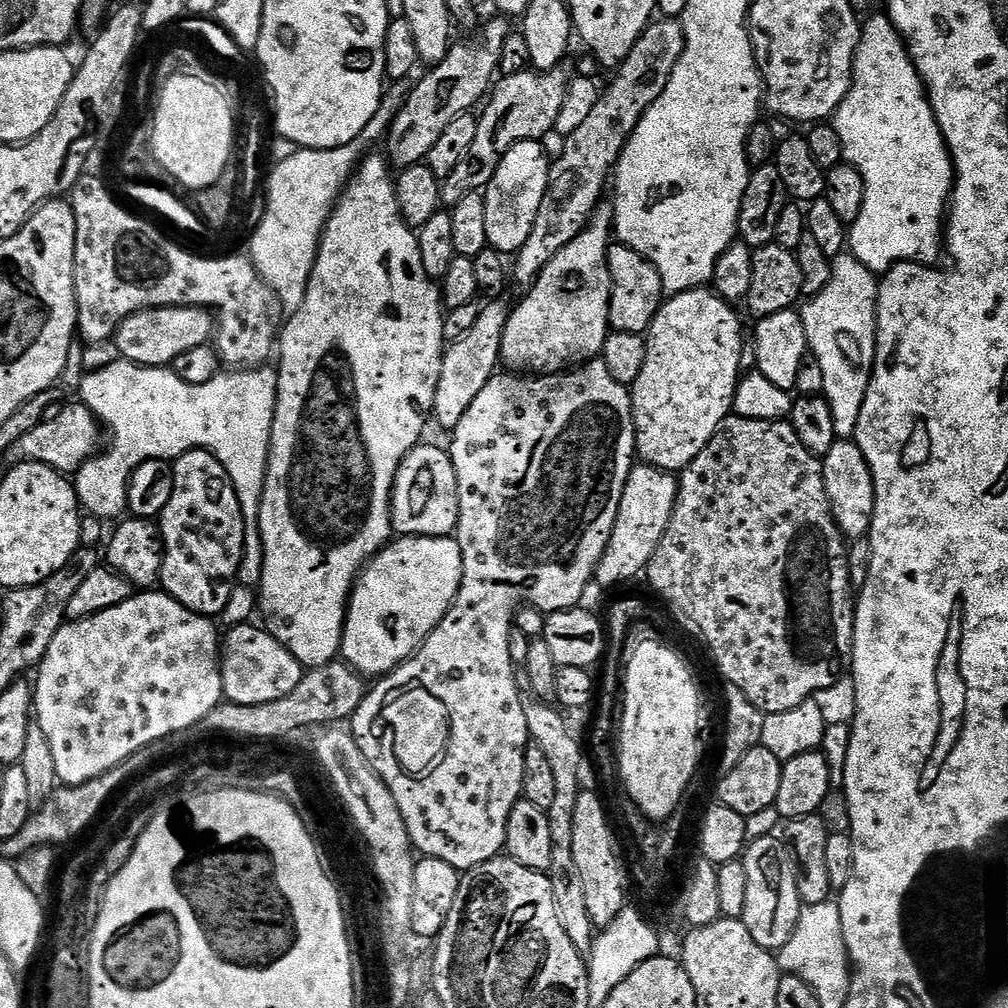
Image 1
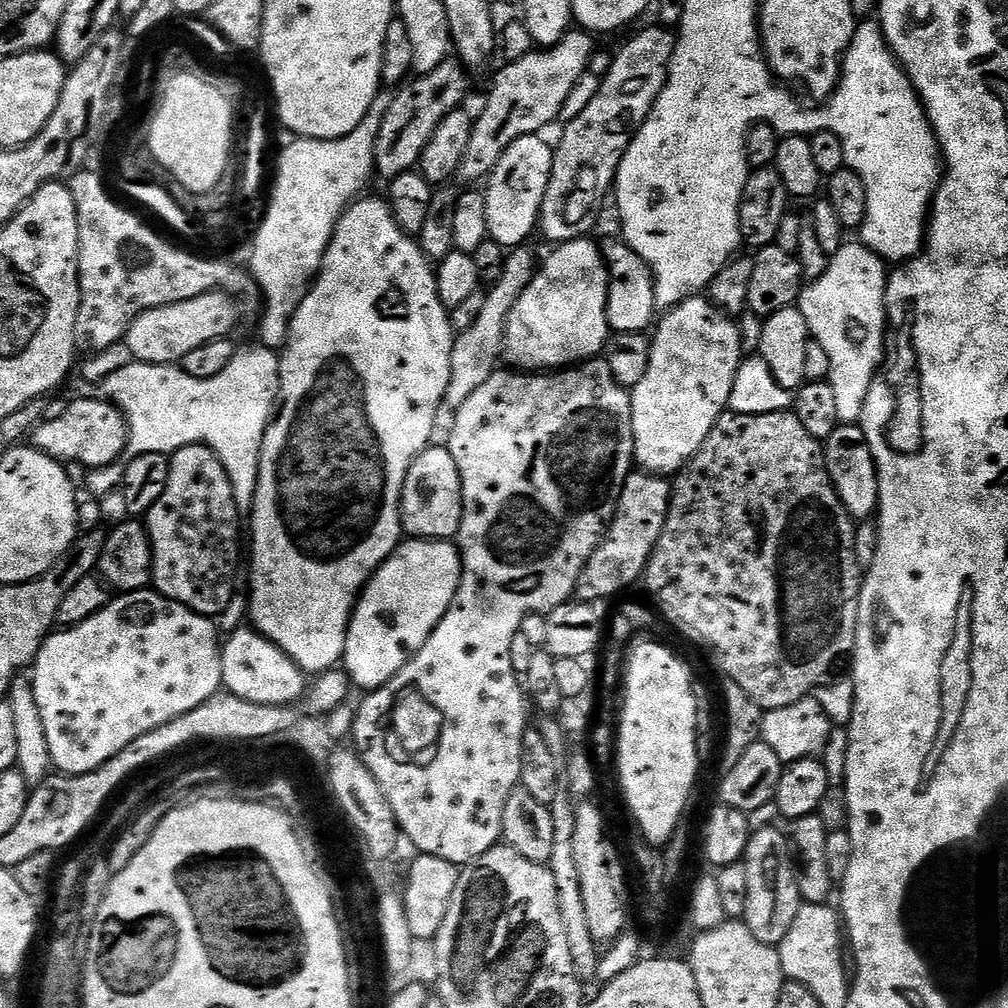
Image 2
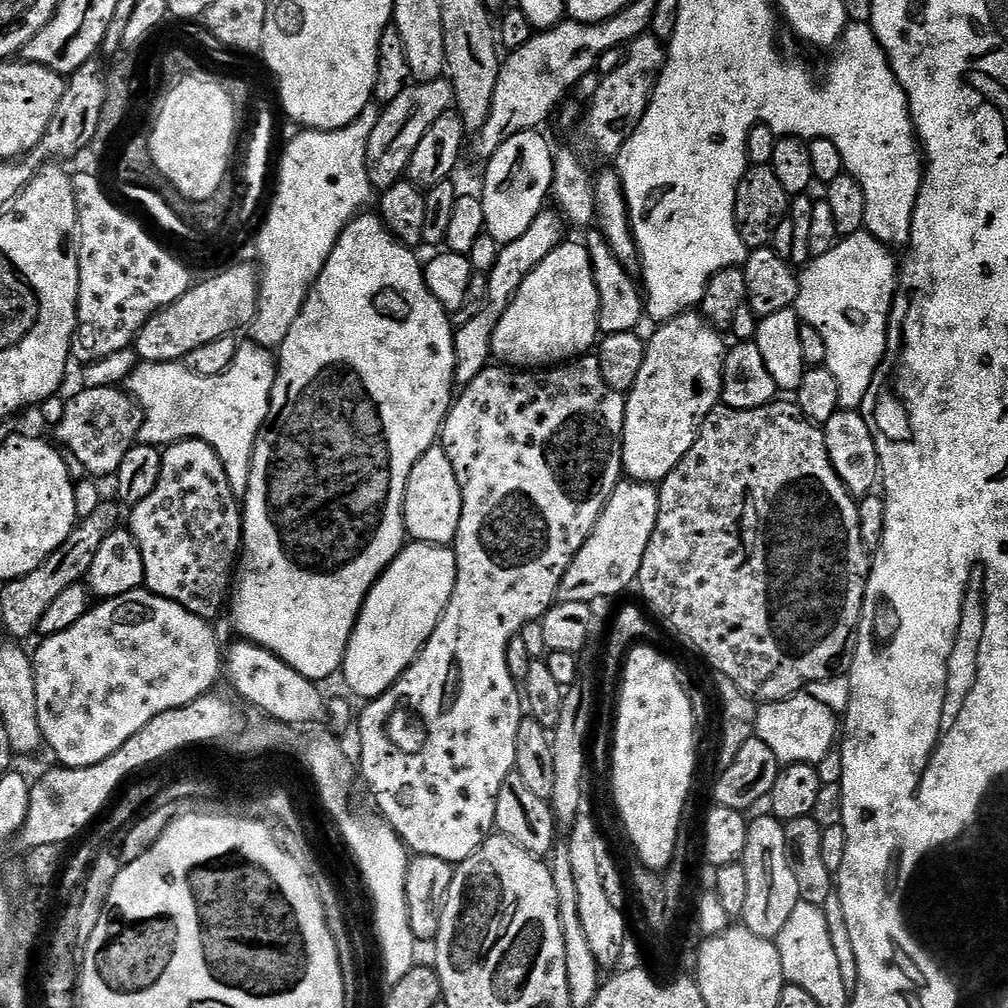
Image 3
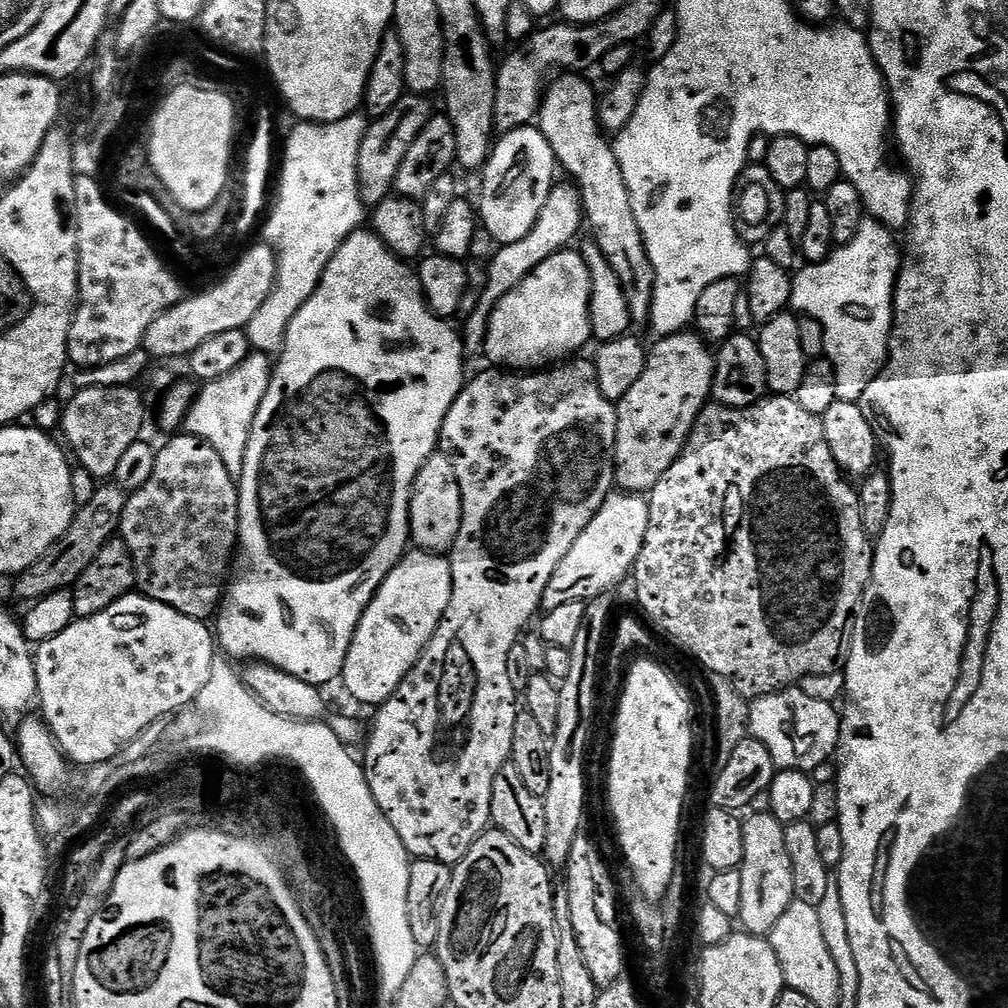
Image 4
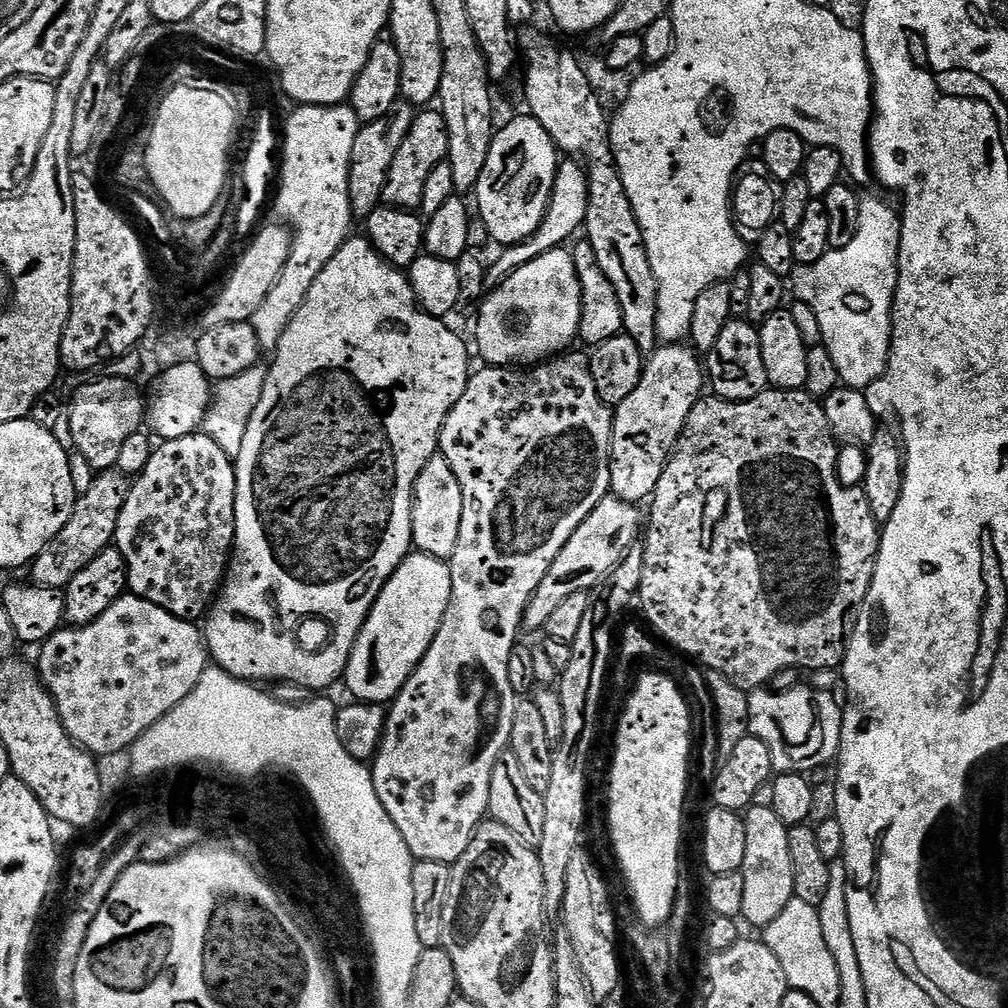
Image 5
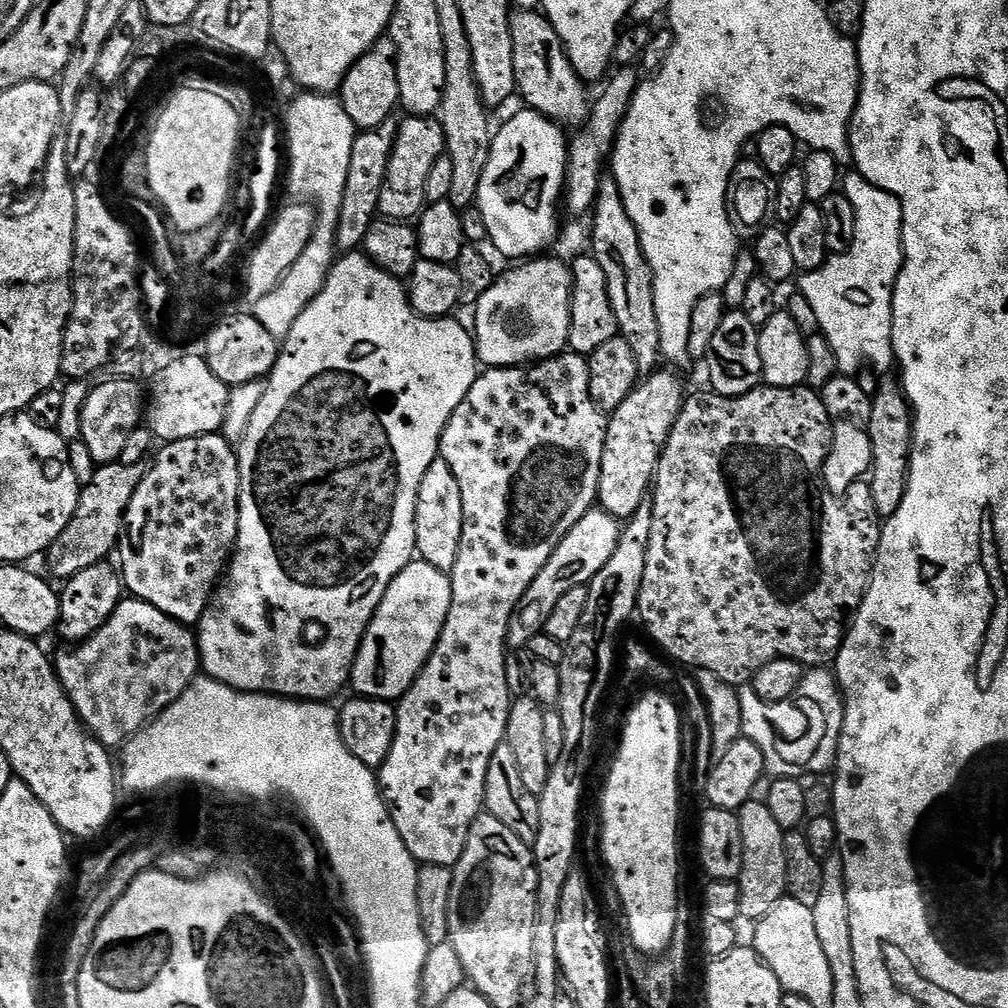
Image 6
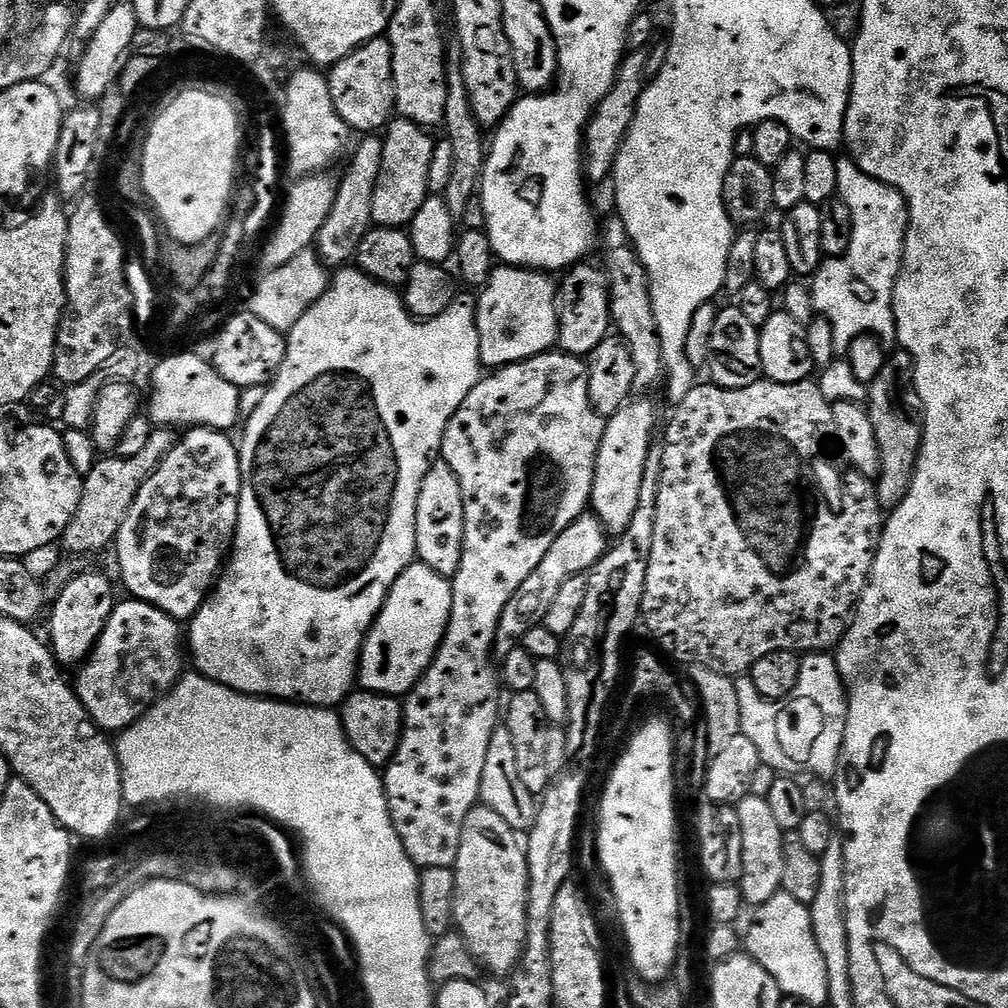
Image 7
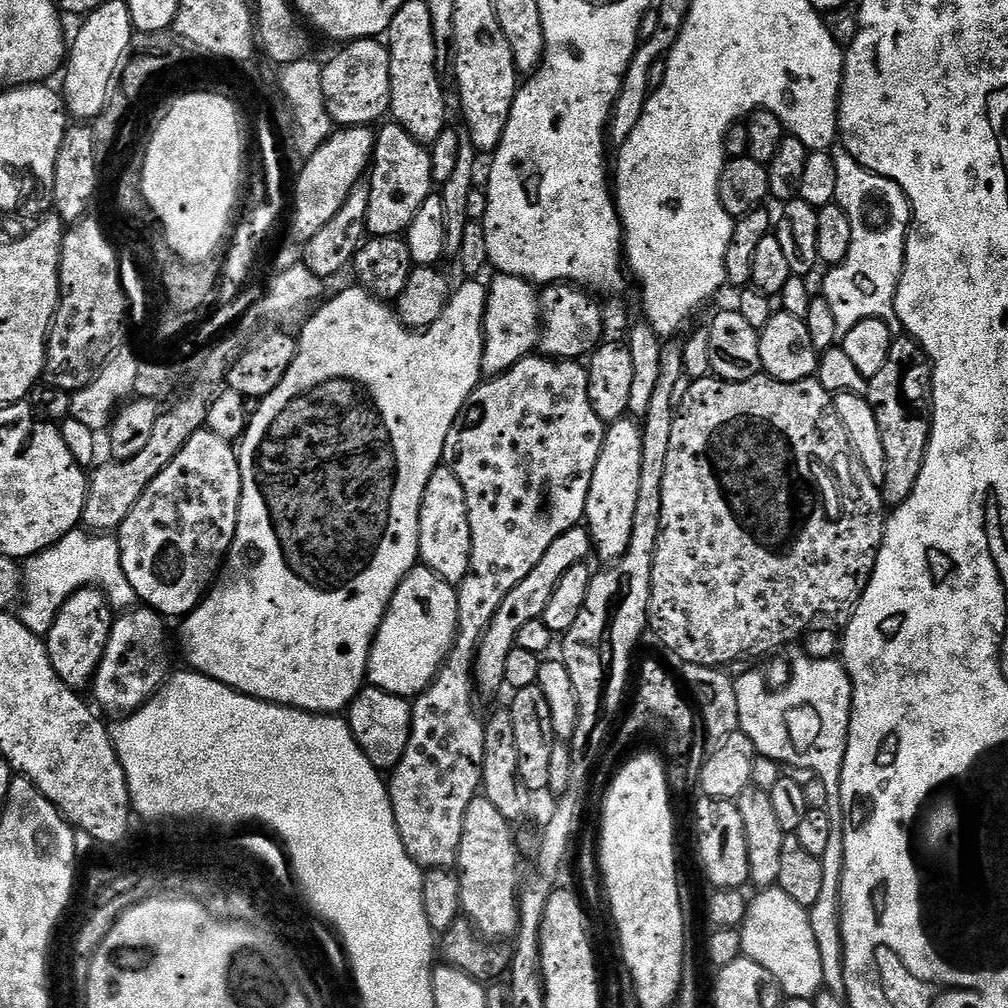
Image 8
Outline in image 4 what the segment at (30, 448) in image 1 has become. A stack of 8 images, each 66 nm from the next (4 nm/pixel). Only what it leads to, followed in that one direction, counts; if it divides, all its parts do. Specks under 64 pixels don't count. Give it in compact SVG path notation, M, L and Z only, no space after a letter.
M132 386L81 388L72 401L67 401L62 417L62 433L68 439L67 447L76 451L79 467L90 470L97 478L115 477L118 462L122 462L122 454L130 450L132 444L141 439L140 431L144 428L144 400Z

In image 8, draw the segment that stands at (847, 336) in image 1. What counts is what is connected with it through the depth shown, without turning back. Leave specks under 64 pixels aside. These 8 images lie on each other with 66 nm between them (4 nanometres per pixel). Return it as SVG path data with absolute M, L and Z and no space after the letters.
M843 146L837 147L832 157L838 169L835 203L840 204L842 210L846 210L846 218L850 218L850 254L841 264L827 269L828 277L824 280L822 298L830 302L830 311L834 313L840 338L863 319L882 319L891 329L899 329L901 322L896 317L896 287L904 269L904 247L908 241L908 230L912 227L912 207L898 182L885 176L875 176L862 167Z

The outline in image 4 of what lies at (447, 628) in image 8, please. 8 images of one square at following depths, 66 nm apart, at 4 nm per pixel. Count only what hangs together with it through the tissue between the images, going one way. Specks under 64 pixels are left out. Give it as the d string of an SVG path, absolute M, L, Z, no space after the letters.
M412 550L403 560L396 563L396 568L382 582L375 598L362 614L360 624L352 639L350 650L346 654L342 685L360 704L379 706L396 693L398 686L408 676L408 672L419 662L424 648L432 640L438 626L444 621L446 606L452 593L452 565L443 555Z

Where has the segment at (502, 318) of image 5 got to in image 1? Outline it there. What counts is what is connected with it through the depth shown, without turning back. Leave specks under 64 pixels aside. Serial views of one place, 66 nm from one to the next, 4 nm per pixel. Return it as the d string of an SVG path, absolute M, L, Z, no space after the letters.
M608 202L601 203L592 215L592 223L582 234L578 234L578 238L574 238L574 242L558 250L556 257L544 267L542 274L525 291L528 293L525 294L524 301L509 311L500 351L503 367L508 367L505 369L516 374L555 374L571 369L581 361L597 359L603 353L610 331L608 307L612 279L608 269L608 245L614 228L613 220L613 205Z

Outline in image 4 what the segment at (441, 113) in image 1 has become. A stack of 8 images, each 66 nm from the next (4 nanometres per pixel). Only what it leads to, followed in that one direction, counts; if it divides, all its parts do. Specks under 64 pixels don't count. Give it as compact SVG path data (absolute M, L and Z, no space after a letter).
M405 94L385 116L375 117L369 123L366 134L362 138L362 146L358 150L358 186L360 197L369 209L376 208L387 196L393 195L398 168L406 158L406 150L410 150L414 138L422 134L422 126L430 122L434 114L431 99L428 96Z

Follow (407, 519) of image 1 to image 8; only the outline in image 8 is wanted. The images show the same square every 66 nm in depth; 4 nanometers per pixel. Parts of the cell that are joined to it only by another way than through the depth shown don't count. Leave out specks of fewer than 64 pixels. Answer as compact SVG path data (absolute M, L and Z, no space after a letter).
M438 467L430 482L426 482L426 494L420 507L420 560L423 567L437 572L447 584L459 586L468 573L468 558L471 555L470 518L462 482L458 482L451 467Z

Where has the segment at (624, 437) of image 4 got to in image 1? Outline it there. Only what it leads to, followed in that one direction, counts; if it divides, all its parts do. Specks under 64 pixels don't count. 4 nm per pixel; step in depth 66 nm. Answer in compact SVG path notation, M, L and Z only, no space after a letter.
M711 287L691 288L669 295L661 304L654 322L649 326L646 339L646 362L642 374L630 385L632 421L636 427L636 450L643 463L679 473L714 438L720 423L733 411L732 400L742 375L746 331L740 325L737 309L717 296Z

